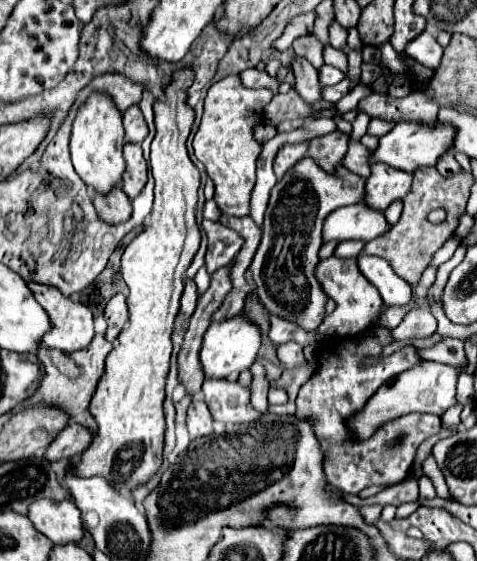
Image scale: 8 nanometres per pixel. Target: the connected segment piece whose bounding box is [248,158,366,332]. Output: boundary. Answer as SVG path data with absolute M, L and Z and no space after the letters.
M312 158L300 160L298 166L294 166L280 180L280 184L274 186L264 214L262 242L248 268L256 284L256 294L270 314L296 322L306 332L318 330L328 302L328 296L314 276L314 270L320 262L318 250L324 244L322 224L324 218L336 208L358 204L362 200L364 186L364 178L358 178L342 168L338 168L336 176L332 176L314 164Z

